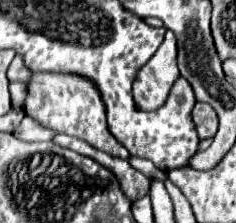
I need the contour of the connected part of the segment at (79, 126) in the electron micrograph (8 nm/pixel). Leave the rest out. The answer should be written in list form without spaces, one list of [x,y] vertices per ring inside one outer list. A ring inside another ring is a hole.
[[[37,72],[27,82],[27,94],[23,102],[25,116],[37,120],[41,126],[57,132],[57,134],[69,134],[75,138],[85,140],[97,150],[109,152],[111,156],[129,160],[131,154],[127,148],[123,148],[113,134],[107,128],[105,120],[105,106],[101,102],[99,92],[95,86],[79,76],[63,76],[63,74],[51,74],[51,72]]]

